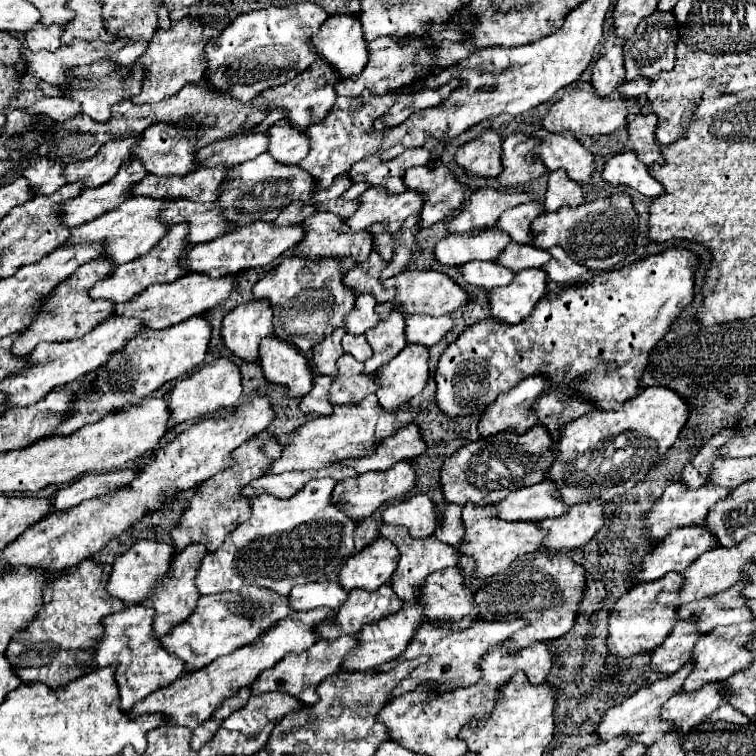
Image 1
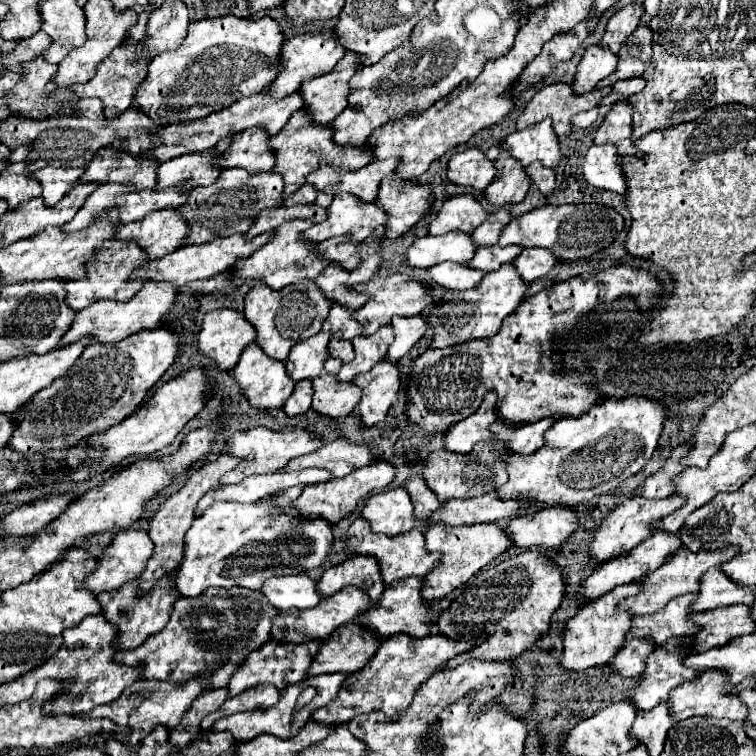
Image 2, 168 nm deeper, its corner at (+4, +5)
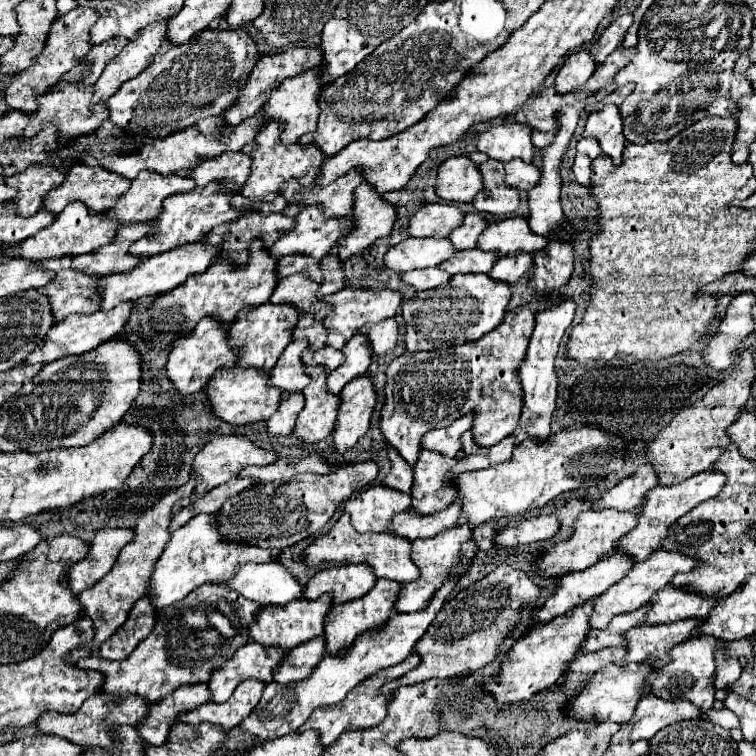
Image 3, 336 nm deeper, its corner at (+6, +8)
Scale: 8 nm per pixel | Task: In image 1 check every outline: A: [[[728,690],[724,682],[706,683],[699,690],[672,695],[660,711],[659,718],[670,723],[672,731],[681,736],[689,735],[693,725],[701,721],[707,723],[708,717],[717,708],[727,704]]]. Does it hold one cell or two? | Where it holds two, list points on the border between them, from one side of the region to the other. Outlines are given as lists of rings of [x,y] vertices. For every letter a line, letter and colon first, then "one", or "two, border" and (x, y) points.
A: one

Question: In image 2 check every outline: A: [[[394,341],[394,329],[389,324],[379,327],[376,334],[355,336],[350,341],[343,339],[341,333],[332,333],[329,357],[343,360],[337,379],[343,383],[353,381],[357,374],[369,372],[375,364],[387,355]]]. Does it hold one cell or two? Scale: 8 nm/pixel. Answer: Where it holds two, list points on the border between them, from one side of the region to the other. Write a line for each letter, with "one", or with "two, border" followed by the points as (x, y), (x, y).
A: two, border (350, 340), (354, 350), (354, 357), (350, 361), (343, 363)

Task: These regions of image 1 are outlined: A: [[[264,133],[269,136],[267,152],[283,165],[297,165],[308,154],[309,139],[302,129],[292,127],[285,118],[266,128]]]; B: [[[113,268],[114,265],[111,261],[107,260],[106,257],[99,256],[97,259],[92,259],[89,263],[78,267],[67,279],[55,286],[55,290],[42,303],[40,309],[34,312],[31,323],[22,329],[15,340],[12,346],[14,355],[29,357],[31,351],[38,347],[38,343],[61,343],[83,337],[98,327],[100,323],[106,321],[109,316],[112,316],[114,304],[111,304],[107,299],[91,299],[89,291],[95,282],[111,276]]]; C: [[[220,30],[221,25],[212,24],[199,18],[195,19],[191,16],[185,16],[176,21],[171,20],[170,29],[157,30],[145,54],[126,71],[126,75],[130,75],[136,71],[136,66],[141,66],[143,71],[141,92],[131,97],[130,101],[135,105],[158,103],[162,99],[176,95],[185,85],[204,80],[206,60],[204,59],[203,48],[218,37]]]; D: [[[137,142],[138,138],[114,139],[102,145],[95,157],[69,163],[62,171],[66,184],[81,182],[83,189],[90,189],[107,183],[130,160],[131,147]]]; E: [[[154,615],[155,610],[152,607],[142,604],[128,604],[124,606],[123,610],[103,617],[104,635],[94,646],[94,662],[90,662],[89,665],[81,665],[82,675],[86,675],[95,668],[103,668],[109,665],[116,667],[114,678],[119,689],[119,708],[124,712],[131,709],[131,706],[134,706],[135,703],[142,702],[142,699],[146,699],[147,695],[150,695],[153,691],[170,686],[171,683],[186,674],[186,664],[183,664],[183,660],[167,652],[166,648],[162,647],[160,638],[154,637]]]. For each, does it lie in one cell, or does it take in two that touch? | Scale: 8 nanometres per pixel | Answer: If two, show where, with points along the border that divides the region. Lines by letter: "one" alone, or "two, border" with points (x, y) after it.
A: one
B: one
C: one
D: one
E: one

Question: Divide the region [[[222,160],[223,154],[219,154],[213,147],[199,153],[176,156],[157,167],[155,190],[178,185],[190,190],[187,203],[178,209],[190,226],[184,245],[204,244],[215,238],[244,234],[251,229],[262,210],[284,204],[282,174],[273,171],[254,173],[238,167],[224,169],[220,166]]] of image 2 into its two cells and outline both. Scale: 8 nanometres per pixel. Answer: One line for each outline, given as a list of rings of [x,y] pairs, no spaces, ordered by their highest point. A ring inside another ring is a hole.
[[[215,147],[199,153],[188,153],[176,156],[172,160],[160,163],[157,167],[155,190],[175,186],[184,189],[210,186],[221,174],[223,154],[219,154]]]
[[[238,167],[224,169],[210,186],[192,188],[187,203],[178,209],[190,226],[190,233],[184,245],[204,244],[215,238],[244,234],[251,229],[262,210],[283,205],[283,197],[282,174],[273,171],[254,173]]]

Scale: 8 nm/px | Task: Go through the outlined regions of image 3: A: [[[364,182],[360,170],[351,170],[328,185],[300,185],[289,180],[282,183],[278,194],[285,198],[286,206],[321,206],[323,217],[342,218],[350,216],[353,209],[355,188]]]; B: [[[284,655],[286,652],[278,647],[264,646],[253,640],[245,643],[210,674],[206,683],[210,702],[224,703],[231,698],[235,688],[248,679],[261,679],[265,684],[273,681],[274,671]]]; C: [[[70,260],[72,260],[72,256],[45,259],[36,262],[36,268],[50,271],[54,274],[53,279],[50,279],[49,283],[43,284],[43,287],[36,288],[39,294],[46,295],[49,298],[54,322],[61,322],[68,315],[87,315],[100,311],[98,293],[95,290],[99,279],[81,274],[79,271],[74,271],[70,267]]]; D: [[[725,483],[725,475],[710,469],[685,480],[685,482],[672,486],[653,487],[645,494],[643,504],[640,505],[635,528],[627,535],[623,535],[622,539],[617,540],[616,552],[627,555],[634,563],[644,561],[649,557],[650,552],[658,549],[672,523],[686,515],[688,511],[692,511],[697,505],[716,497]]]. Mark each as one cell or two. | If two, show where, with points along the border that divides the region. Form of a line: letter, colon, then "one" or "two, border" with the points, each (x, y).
A: one
B: one
C: one
D: one

